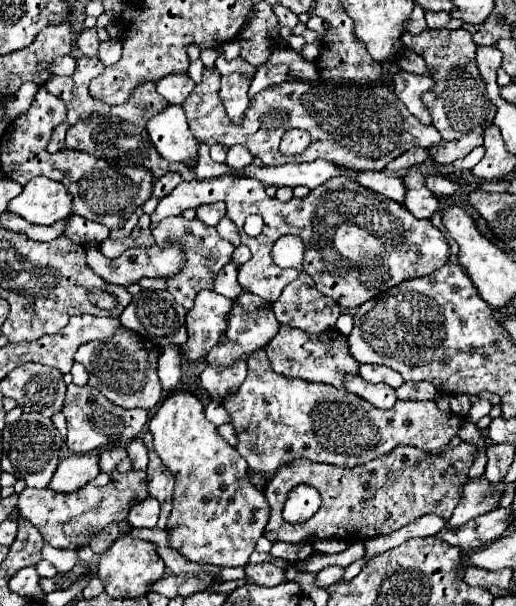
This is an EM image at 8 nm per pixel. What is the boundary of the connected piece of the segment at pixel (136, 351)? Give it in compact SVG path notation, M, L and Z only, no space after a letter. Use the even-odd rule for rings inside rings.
M114 333L108 341L90 341L80 345L74 353L74 361L82 363L88 371L88 385L96 387L108 401L124 409L152 409L164 397L160 379L156 375L156 363L160 357L160 347L138 333Z

